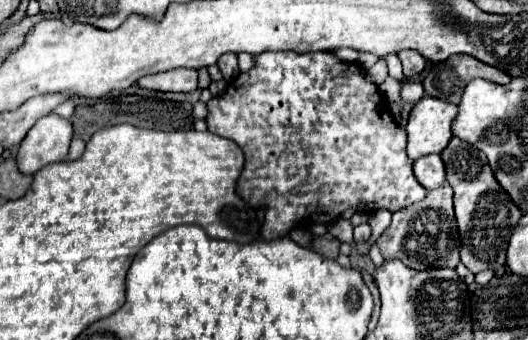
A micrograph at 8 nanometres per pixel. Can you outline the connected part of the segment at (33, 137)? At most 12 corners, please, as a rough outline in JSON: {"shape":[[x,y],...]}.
{"shape":[[57,113],[41,117],[17,151],[33,175],[67,157],[73,125]]}

